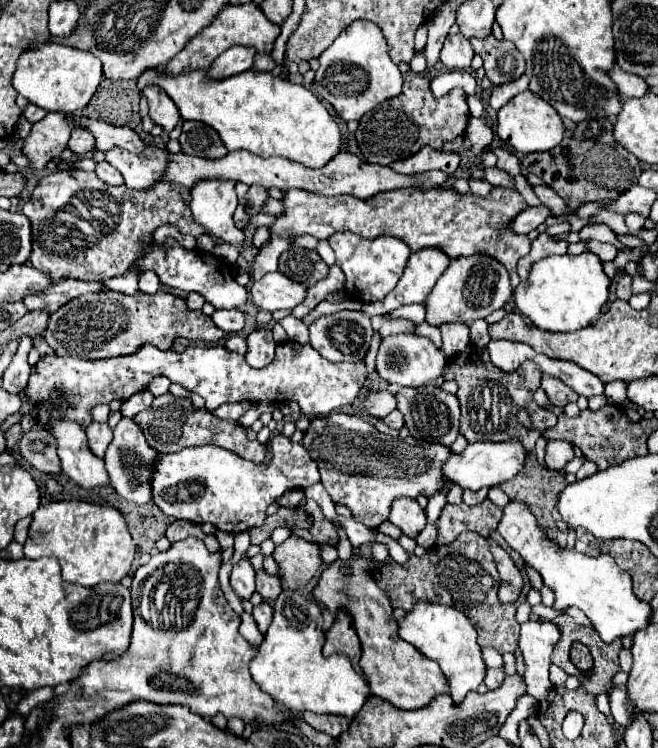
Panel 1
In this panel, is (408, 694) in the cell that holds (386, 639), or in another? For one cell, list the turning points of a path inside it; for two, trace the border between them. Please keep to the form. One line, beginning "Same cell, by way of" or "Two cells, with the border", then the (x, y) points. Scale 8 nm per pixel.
Same cell, by way of (392, 664)

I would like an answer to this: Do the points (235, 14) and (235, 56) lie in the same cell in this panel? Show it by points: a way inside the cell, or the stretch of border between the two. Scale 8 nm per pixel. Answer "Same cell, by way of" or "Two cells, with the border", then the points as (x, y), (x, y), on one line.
Two cells, with the border (207, 70), (222, 53), (225, 53), (234, 45), (245, 45), (247, 48), (254, 48), (256, 52)

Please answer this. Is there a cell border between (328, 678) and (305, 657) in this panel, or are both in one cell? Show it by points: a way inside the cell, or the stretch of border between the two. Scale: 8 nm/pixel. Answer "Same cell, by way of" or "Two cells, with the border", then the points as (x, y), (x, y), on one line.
Same cell, by way of (315, 666)

